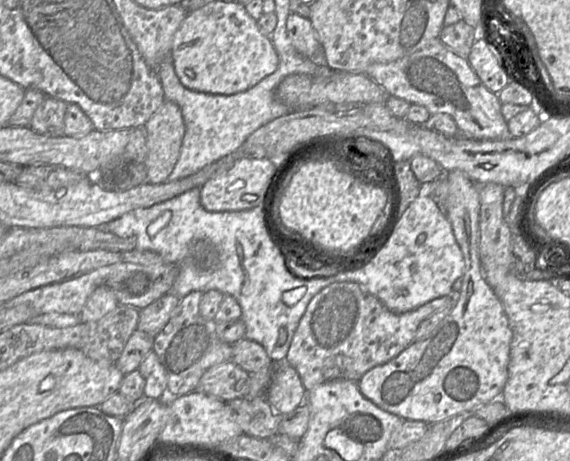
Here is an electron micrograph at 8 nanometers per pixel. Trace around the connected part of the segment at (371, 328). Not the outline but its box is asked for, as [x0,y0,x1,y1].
[286,282,457,392]

